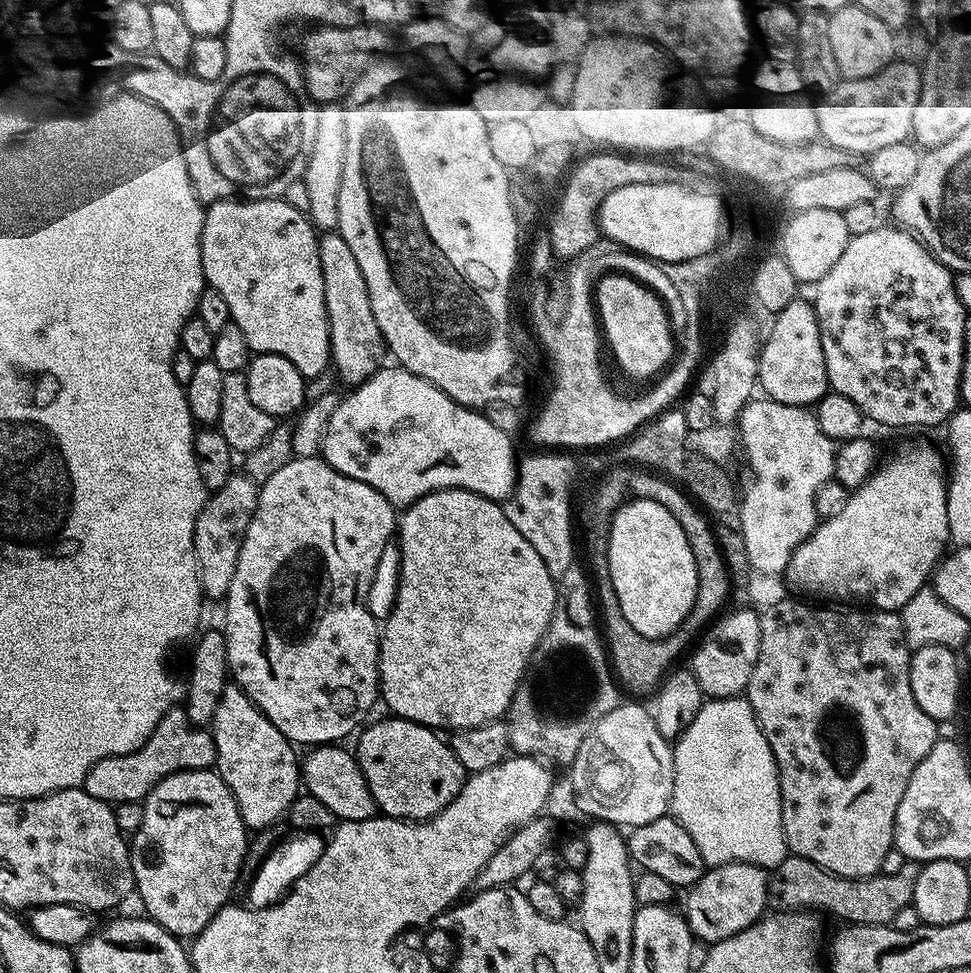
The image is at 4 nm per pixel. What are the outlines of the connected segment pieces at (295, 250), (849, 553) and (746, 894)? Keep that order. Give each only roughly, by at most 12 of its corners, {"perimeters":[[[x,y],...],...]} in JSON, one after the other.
{"perimeters":[[[283,198],[204,209],[202,270],[253,353],[330,367],[318,232]],[[908,444],[792,552],[793,593],[900,612],[950,544]],[[717,864],[687,889],[682,915],[711,946],[768,908],[769,873]]]}

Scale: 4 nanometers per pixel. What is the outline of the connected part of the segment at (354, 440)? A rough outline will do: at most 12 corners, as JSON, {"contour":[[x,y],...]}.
{"contour":[[399,366],[341,399],[322,458],[393,506],[504,502],[505,429]]}

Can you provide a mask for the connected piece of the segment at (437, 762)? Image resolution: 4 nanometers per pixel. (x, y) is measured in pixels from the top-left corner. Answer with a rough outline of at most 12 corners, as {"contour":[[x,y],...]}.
{"contour":[[369,723],[354,747],[377,809],[430,820],[465,770],[433,729]]}

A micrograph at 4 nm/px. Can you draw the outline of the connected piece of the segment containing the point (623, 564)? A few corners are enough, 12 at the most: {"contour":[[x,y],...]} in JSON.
{"contour":[[625,502],[606,532],[611,595],[661,641],[690,614],[698,570],[678,518]]}

